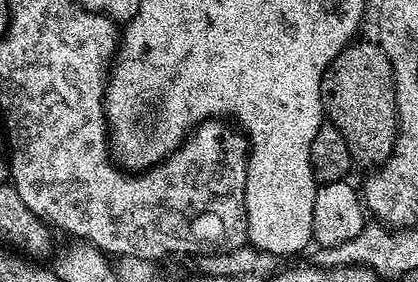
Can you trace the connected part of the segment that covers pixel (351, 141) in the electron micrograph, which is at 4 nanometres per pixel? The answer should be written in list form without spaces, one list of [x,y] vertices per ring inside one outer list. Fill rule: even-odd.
[[[360,39],[333,58],[321,82],[326,119],[345,134],[351,159],[366,170],[378,169],[389,158],[399,133],[399,115],[395,105],[395,79],[389,58],[377,42]]]

